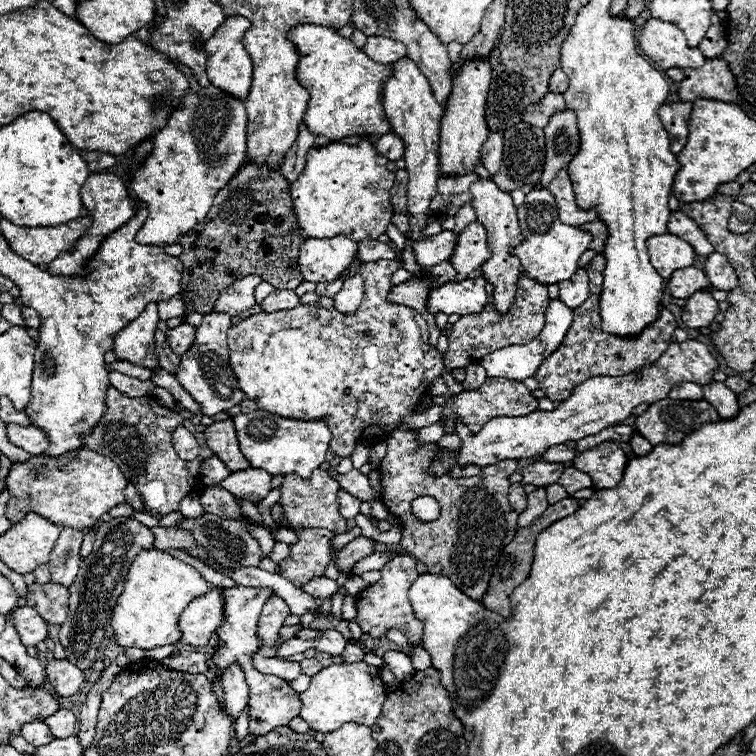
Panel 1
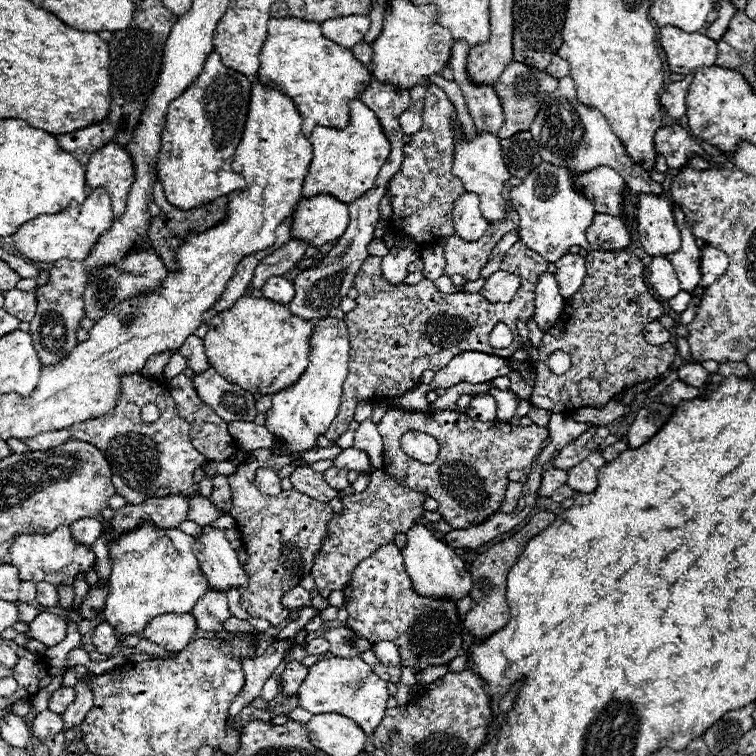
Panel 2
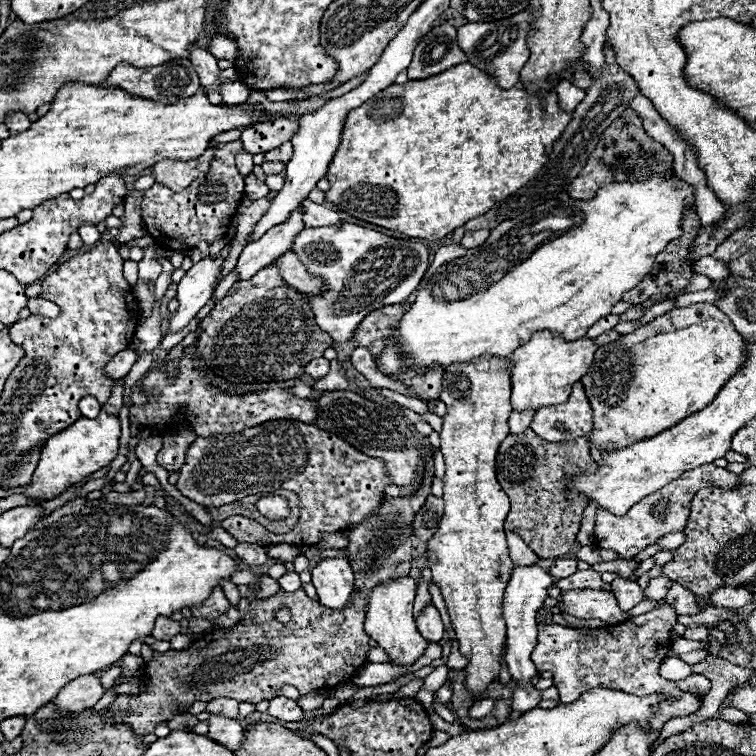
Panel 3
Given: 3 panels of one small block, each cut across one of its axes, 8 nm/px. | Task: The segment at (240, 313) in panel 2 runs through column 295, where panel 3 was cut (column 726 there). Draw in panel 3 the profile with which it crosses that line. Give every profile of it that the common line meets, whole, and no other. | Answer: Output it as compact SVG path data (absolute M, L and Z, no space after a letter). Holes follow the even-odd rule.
M692 304L658 316L650 324L596 350L594 362L582 378L586 396L594 410L594 430L588 434L588 442L600 450L624 448L630 442L644 440L674 426L678 420L684 420L712 402L714 394L720 390L716 382L724 384L744 366L744 362L746 354L742 336L734 330L730 318L714 304Z

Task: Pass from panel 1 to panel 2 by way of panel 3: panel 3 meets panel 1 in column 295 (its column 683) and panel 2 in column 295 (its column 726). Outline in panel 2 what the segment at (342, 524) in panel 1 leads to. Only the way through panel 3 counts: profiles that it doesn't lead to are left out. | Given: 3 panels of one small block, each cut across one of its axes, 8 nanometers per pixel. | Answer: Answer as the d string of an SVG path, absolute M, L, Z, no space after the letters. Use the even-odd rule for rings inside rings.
M300 466L290 474L292 488L298 492L304 492L306 496L320 500L320 502L330 502L332 498L338 496L334 488L330 488L320 472L314 472L310 466Z

